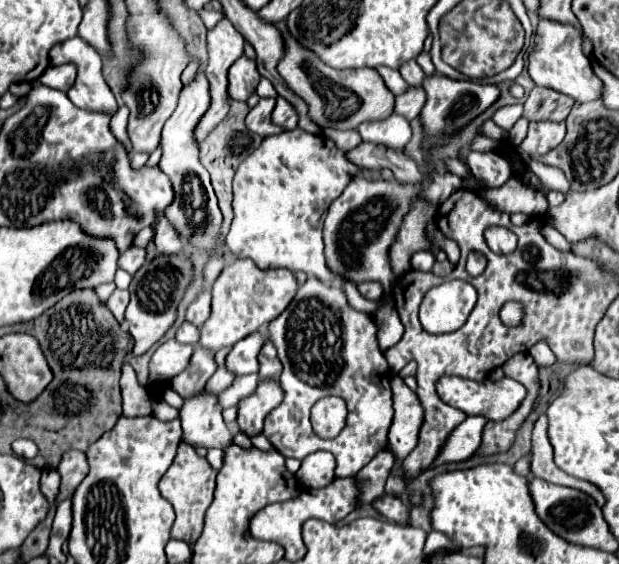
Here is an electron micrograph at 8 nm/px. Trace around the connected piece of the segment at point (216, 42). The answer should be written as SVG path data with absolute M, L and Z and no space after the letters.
M224 16L224 20L220 20L220 24L216 24L216 28L208 30L208 54L210 54L210 58L208 58L208 66L206 66L204 74L206 74L208 82L210 82L212 102L210 102L208 112L202 116L200 124L196 126L196 138L198 138L198 142L202 142L204 136L206 136L206 134L226 116L226 112L228 112L228 92L226 92L228 78L226 78L226 74L228 74L228 68L234 64L234 60L242 56L242 52L244 52L244 36L232 26L232 22L230 22L226 16Z

